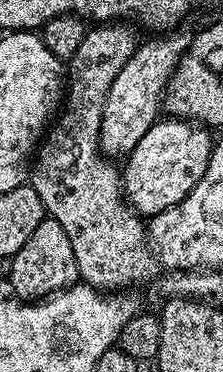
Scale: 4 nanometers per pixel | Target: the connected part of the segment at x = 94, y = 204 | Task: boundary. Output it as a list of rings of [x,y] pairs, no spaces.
[[[116,20],[110,24],[95,24],[88,29],[85,40],[81,40],[77,52],[73,52],[71,60],[66,63],[65,97],[62,99],[61,109],[53,125],[46,131],[29,170],[29,184],[37,192],[44,211],[50,218],[57,220],[61,228],[65,228],[65,236],[69,236],[69,244],[73,244],[73,256],[77,256],[80,279],[100,292],[135,288],[131,286],[149,281],[161,270],[159,259],[149,241],[148,227],[144,219],[132,210],[123,193],[120,167],[114,166],[111,163],[114,161],[99,149],[101,116],[105,100],[109,96],[109,88],[117,72],[125,66],[129,56],[133,56],[137,45],[137,37],[135,38],[130,28],[132,29],[130,25]]]

